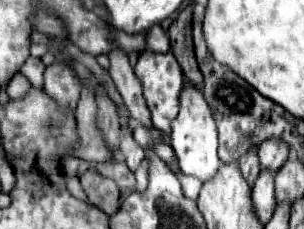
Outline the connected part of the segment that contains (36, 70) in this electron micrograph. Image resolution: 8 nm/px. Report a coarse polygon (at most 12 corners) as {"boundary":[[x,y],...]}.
{"boundary":[[32,56],[18,72],[32,82],[34,88],[44,86],[44,64]]}

